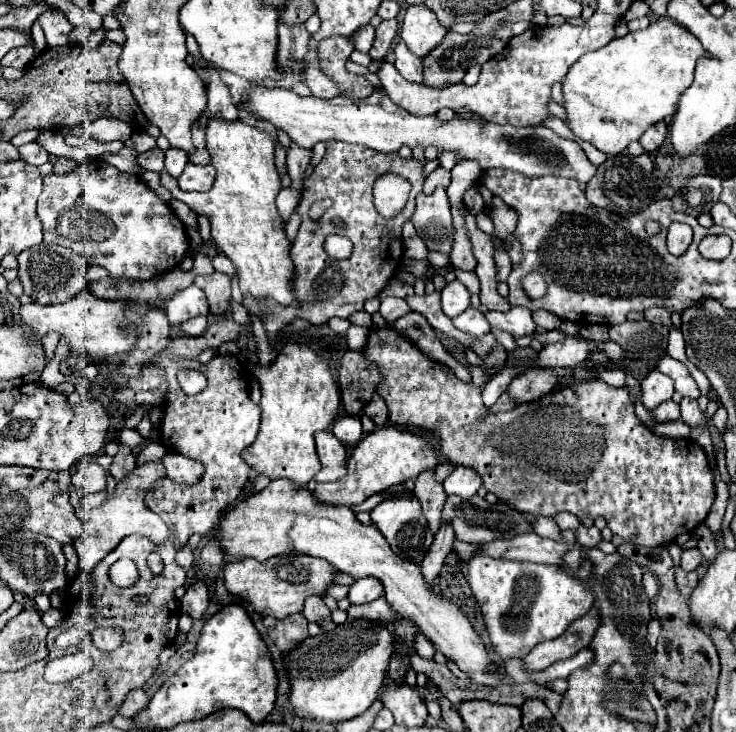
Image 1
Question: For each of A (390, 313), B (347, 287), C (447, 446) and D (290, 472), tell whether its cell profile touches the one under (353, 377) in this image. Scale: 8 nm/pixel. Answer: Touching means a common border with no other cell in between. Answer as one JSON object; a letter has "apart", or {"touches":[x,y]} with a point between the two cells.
{"A":"apart","B":"apart","C":{"touches":[378,369]},"D":{"touches":[339,393]}}

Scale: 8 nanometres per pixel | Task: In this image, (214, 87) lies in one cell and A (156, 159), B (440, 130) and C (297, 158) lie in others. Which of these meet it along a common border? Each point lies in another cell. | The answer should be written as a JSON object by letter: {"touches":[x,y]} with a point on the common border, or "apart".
{"A":"apart","B":{"touches":[228,89]},"C":"apart"}

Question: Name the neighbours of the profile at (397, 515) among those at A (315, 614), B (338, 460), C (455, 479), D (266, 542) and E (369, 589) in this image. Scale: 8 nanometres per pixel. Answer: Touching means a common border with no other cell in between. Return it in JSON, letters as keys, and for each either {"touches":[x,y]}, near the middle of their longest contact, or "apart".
{"A":"apart","B":"apart","C":"apart","D":{"touches":[392,549]},"E":"apart"}

